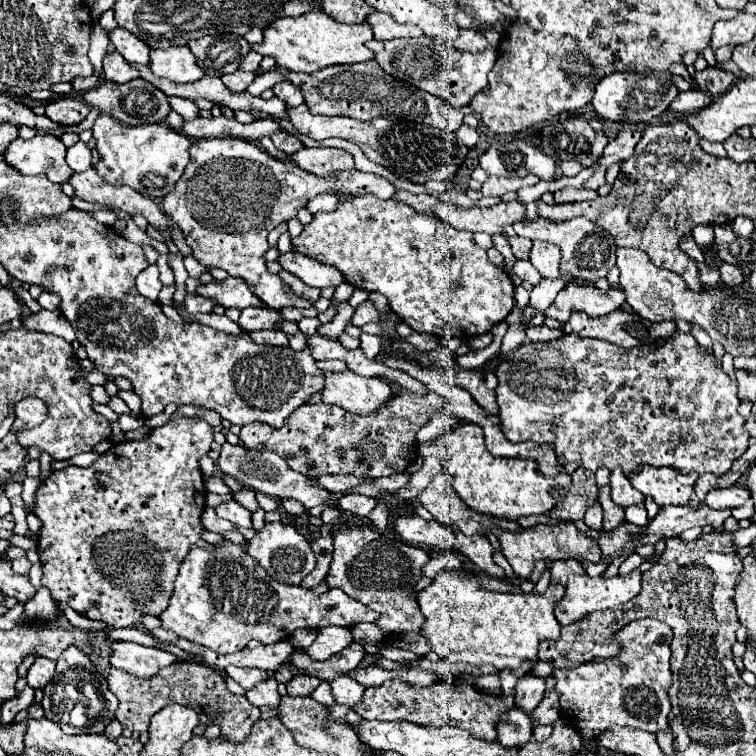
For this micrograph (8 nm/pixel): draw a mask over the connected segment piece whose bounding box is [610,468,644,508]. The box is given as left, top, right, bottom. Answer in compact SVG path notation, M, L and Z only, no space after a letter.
M620 468L612 470L610 476L610 484L612 484L612 500L618 506L630 506L630 504L640 504L644 502L644 494L640 494L636 488L632 488L630 480L626 478L626 474Z

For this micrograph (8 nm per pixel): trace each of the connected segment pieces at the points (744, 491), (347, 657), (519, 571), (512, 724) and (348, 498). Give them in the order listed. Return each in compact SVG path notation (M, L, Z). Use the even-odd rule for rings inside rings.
M728 486L728 488L716 488L708 492L708 506L712 509L723 510L725 508L736 508L742 506L750 498L750 490L746 486Z
M352 642L348 648L344 648L342 652L334 654L332 658L328 658L328 660L324 660L324 662L316 662L316 660L308 658L306 652L296 652L290 662L292 662L296 668L304 670L306 674L330 682L332 678L336 678L336 676L340 676L340 674L346 674L346 672L358 668L358 664L362 662L364 654L366 654L364 648L362 648L358 642Z
M562 522L562 524L536 524L532 528L520 530L520 532L502 532L498 536L500 540L500 550L506 556L506 560L510 562L512 570L516 576L520 578L528 578L534 564L538 560L560 560L560 558L588 558L592 562L600 562L602 552L596 544L596 540L592 540L588 534L580 532L572 522Z
M512 708L510 712L500 716L496 732L498 732L498 742L502 746L508 748L524 746L532 738L532 718L520 708Z
M346 494L338 500L338 506L348 514L356 514L356 516L364 518L376 506L376 498L368 498L368 496L360 496L360 494Z

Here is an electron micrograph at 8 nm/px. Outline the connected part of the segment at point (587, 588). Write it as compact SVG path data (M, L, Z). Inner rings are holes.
M634 568L632 572L628 572L626 576L616 574L614 578L590 578L590 576L570 576L568 584L566 584L566 594L560 602L556 602L554 606L554 614L556 620L560 622L560 626L568 626L572 622L578 622L586 612L594 612L594 610L604 610L604 608L612 608L618 604L624 604L628 600L632 600L638 592L640 592L640 578L642 572L640 568Z

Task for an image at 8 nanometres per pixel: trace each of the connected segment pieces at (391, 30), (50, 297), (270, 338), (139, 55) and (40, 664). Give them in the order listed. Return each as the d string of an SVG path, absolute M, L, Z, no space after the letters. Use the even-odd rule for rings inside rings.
M372 12L368 16L368 24L372 26L374 38L378 40L392 40L392 38L402 38L402 36L422 36L424 34L418 26L398 24L388 14L380 14L380 12Z
M44 290L44 292L40 294L40 298L38 298L38 304L40 304L42 308L46 308L46 310L58 310L60 298L58 298L58 294Z
M256 330L256 332L250 332L250 338L256 344L270 344L270 346L286 346L288 344L288 336L280 330Z
M116 28L116 30L110 32L110 40L114 42L116 50L128 62L138 62L138 64L148 64L150 62L150 48L148 48L148 44L144 44L132 32L128 32L124 28Z
M36 656L36 662L30 666L28 674L26 674L26 680L32 688L40 688L40 686L46 686L52 676L54 676L54 666L56 662L50 660L50 658L44 658L44 656Z

